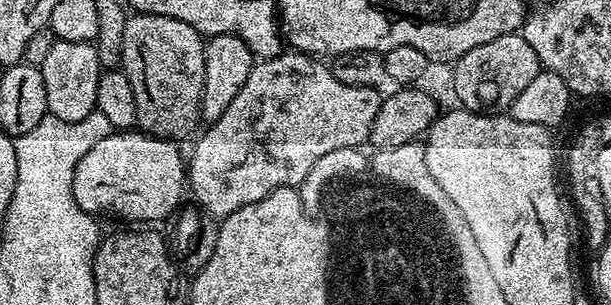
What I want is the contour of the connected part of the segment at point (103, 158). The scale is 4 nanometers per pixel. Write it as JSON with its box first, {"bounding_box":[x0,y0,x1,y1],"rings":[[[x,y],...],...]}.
{"bounding_box":[73,131,186,223],"rings":[[[113,131],[78,159],[73,171],[74,199],[85,212],[97,218],[117,217],[124,221],[120,223],[156,223],[152,221],[171,218],[181,208],[184,193],[186,197],[186,157],[176,145],[175,140],[149,137],[143,131]]]}

